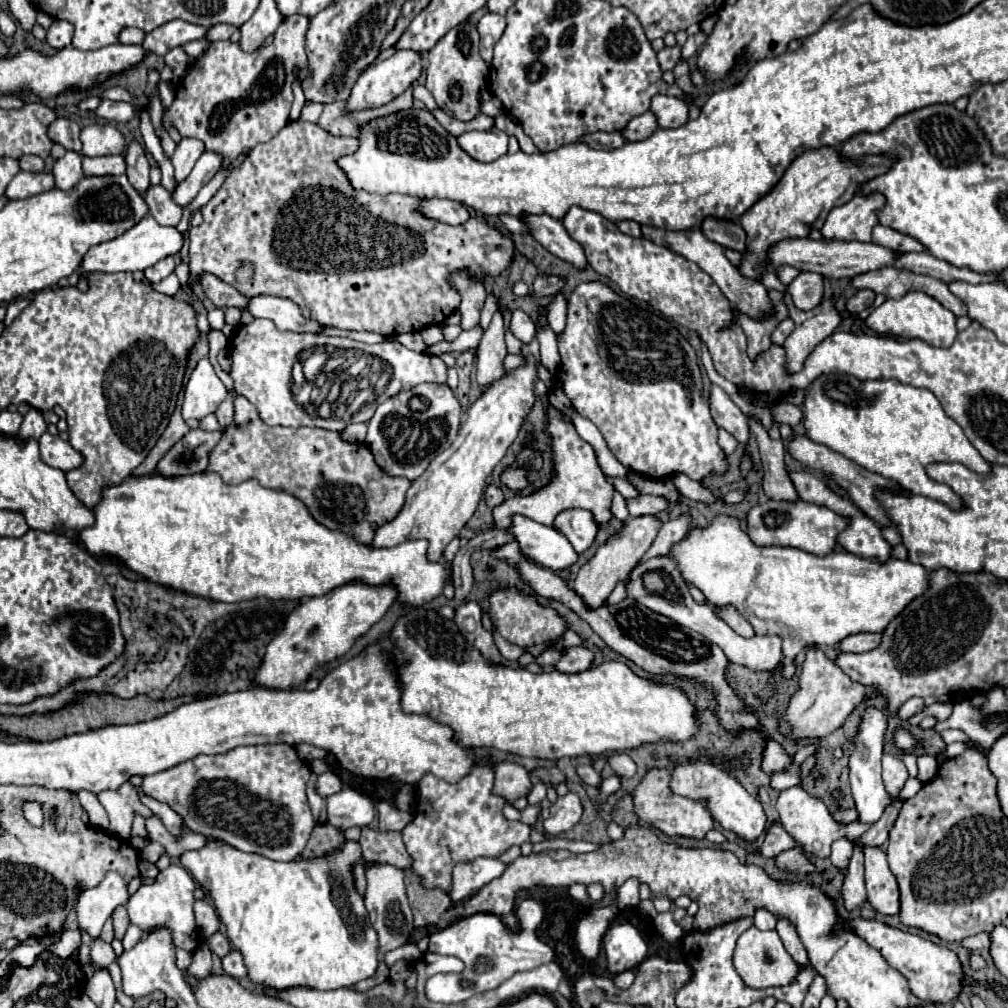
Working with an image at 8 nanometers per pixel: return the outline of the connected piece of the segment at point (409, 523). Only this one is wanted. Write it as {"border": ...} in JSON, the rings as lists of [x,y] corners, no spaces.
{"border":[[[534,338],[530,344],[522,344],[520,356],[524,358],[524,364],[506,372],[500,380],[492,382],[480,398],[468,408],[466,420],[460,426],[458,438],[452,442],[452,446],[444,452],[440,452],[426,472],[412,482],[406,494],[406,504],[402,506],[400,514],[384,524],[380,530],[376,530],[376,538],[372,546],[396,546],[400,542],[410,540],[412,528],[418,526],[416,538],[426,538],[430,542],[428,546],[428,558],[432,562],[438,562],[442,558],[444,548],[454,540],[454,536],[460,534],[464,524],[472,518],[484,488],[486,478],[494,470],[494,466],[504,458],[510,444],[516,440],[524,420],[534,408],[536,396],[534,396],[534,380],[538,378],[538,364],[540,364],[540,350],[538,340]]]}

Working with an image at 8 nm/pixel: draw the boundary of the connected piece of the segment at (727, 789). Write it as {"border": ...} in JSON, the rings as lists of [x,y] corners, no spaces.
{"border":[[[686,762],[686,764],[678,764],[674,774],[672,774],[672,782],[670,788],[674,794],[680,796],[688,796],[688,798],[704,798],[708,802],[708,808],[714,816],[716,822],[720,822],[720,826],[724,830],[734,832],[738,838],[744,838],[746,842],[754,842],[758,840],[768,826],[766,814],[762,804],[752,798],[738,780],[734,780],[728,772],[724,772],[722,768],[708,764],[708,762]]]}

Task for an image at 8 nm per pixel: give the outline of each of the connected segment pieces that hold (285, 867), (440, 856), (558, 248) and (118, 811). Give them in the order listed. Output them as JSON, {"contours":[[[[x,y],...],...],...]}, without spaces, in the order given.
{"contours":[[[[210,840],[202,850],[184,852],[180,864],[210,890],[216,912],[226,926],[226,936],[234,950],[244,956],[248,978],[254,984],[264,984],[274,990],[288,990],[306,986],[314,990],[352,988],[356,982],[372,978],[378,966],[376,930],[368,922],[368,912],[362,898],[354,890],[352,864],[362,860],[358,842],[346,842],[332,858],[274,862],[260,858],[260,854],[244,854],[224,846],[220,840]]],[[[476,766],[466,778],[456,784],[444,782],[426,774],[418,782],[422,812],[402,830],[406,850],[414,858],[412,870],[422,878],[426,888],[450,890],[452,866],[456,862],[474,860],[478,856],[498,856],[514,844],[524,844],[530,838],[530,826],[510,822],[502,816],[504,798],[492,794],[494,772],[488,766]]],[[[528,216],[528,218],[524,218],[524,222],[530,226],[532,236],[548,252],[552,252],[560,260],[572,264],[578,270],[586,270],[588,262],[586,262],[584,248],[576,240],[570,238],[570,234],[562,226],[562,222],[556,222],[548,216]]],[[[130,782],[122,784],[118,790],[104,790],[98,794],[100,804],[104,806],[104,810],[108,812],[110,818],[110,832],[122,840],[128,838],[128,832],[132,828],[132,818],[136,814],[150,818],[152,812],[140,812],[140,796],[138,796],[138,788],[132,786]]]]}

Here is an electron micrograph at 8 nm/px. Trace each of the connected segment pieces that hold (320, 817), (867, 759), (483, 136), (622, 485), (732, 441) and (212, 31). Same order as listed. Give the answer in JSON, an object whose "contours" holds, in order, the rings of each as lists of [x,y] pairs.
{"contours":[[[[311,772],[306,785],[306,794],[312,814],[318,823],[325,823],[327,820],[327,807],[325,799],[319,796],[315,790],[317,775]]],[[[868,708],[864,714],[864,720],[860,722],[860,732],[854,740],[854,752],[850,756],[850,784],[852,784],[852,796],[856,802],[858,810],[858,822],[864,824],[874,824],[880,820],[884,814],[884,808],[894,800],[884,784],[882,784],[882,768],[880,768],[880,758],[882,758],[882,748],[884,748],[884,732],[886,732],[886,720],[884,714],[876,708]]],[[[502,130],[466,132],[458,138],[460,148],[478,162],[494,162],[508,152],[508,136]]],[[[606,476],[606,480],[624,496],[624,498],[634,498],[636,494],[640,494],[628,480],[624,480],[624,478],[610,478],[610,476]]],[[[720,428],[720,434],[718,434],[718,444],[720,444],[720,448],[724,450],[724,454],[726,454],[726,456],[730,456],[730,454],[738,448],[736,438],[734,438],[732,434],[728,434],[726,430],[722,430],[722,428]]],[[[216,24],[209,28],[207,39],[211,42],[220,40],[229,40],[231,35],[237,30],[235,26],[228,24]]]]}

